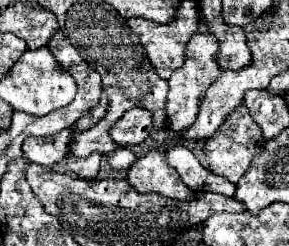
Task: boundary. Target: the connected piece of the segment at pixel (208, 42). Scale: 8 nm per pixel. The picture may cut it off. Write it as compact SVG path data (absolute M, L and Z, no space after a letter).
M199 22L197 34L187 42L185 50L185 64L175 70L175 74L169 78L169 96L167 96L167 122L166 128L173 134L177 134L195 122L197 116L197 106L203 96L203 92L219 78L219 68L215 64L215 52L217 52L217 42L213 36L209 36L207 28L203 22Z

